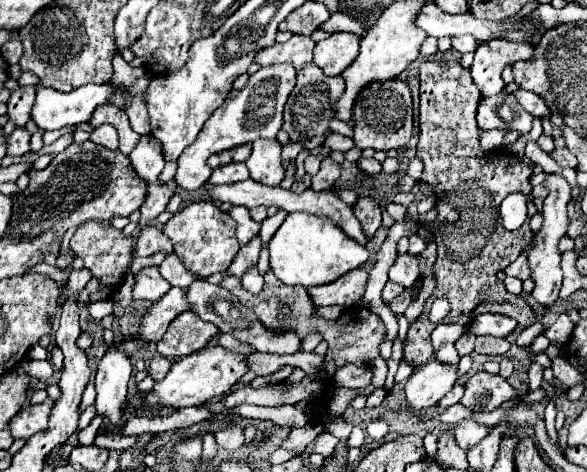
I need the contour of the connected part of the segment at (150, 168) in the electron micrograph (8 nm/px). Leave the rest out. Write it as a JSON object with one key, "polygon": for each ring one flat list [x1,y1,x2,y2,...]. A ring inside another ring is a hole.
{"polygon":[[150,136,140,138,138,146,130,154,130,162,146,182,154,182,154,184,158,184,158,176,166,164,160,142,150,140]]}

